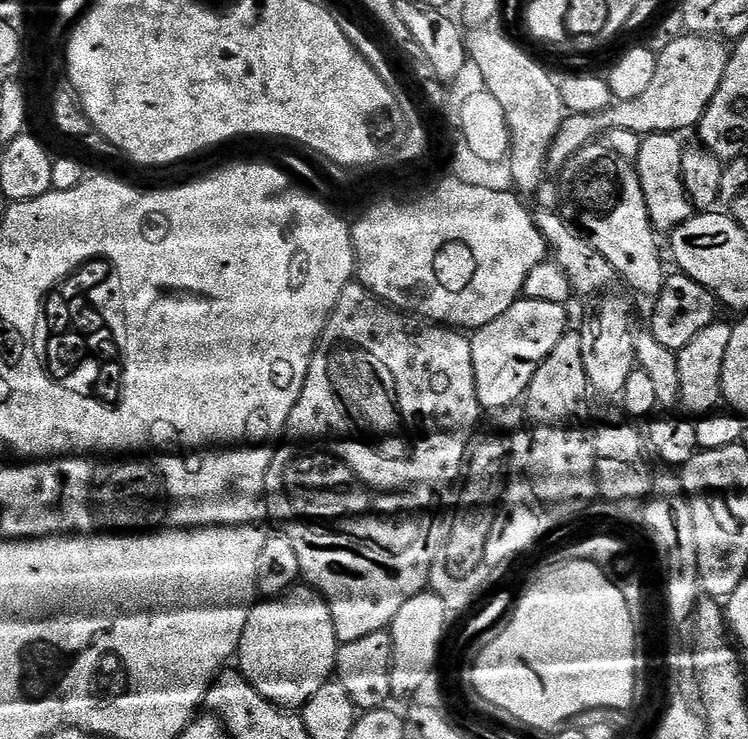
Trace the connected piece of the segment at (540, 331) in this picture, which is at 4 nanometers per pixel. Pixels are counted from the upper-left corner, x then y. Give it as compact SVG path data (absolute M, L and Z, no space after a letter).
M516 300L502 318L471 333L474 354L474 386L481 409L503 410L519 405L525 399L530 382L542 362L569 331L569 309L558 302Z

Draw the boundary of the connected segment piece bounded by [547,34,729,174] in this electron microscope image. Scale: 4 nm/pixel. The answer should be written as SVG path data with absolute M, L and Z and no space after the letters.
M683 34L677 37L666 50L657 55L654 79L642 94L638 94L638 98L614 102L598 114L574 112L565 115L548 151L547 169L551 173L559 173L578 149L593 143L611 128L634 130L642 138L652 136L656 132L681 134L680 132L686 131L687 128L695 129L702 114L706 114L706 106L710 106L710 98L714 98L715 92L718 91L722 74L726 74L728 53L725 41L720 38L699 34Z

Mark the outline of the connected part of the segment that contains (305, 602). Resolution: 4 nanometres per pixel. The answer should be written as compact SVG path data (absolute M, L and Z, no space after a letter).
M297 586L279 598L268 598L264 604L253 603L248 608L246 626L242 630L240 651L238 653L238 671L245 676L266 698L277 708L299 710L324 684L333 679L336 670L336 649L338 641L334 634L334 618L330 614L330 606L315 588Z

